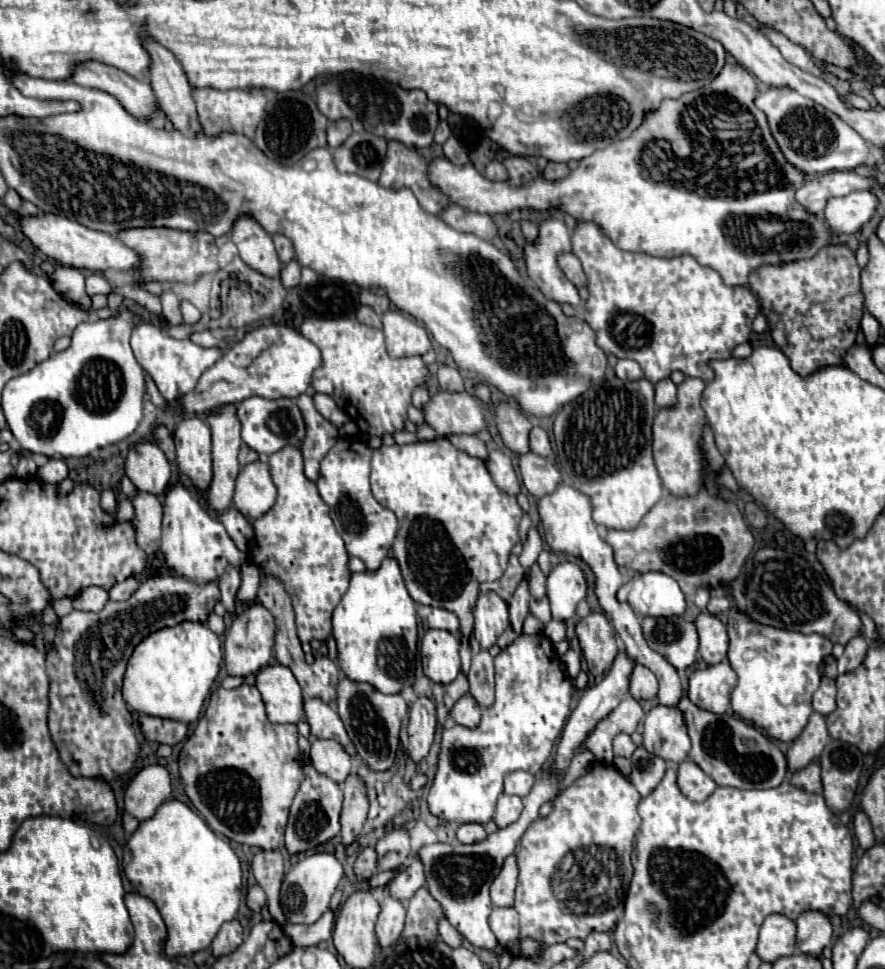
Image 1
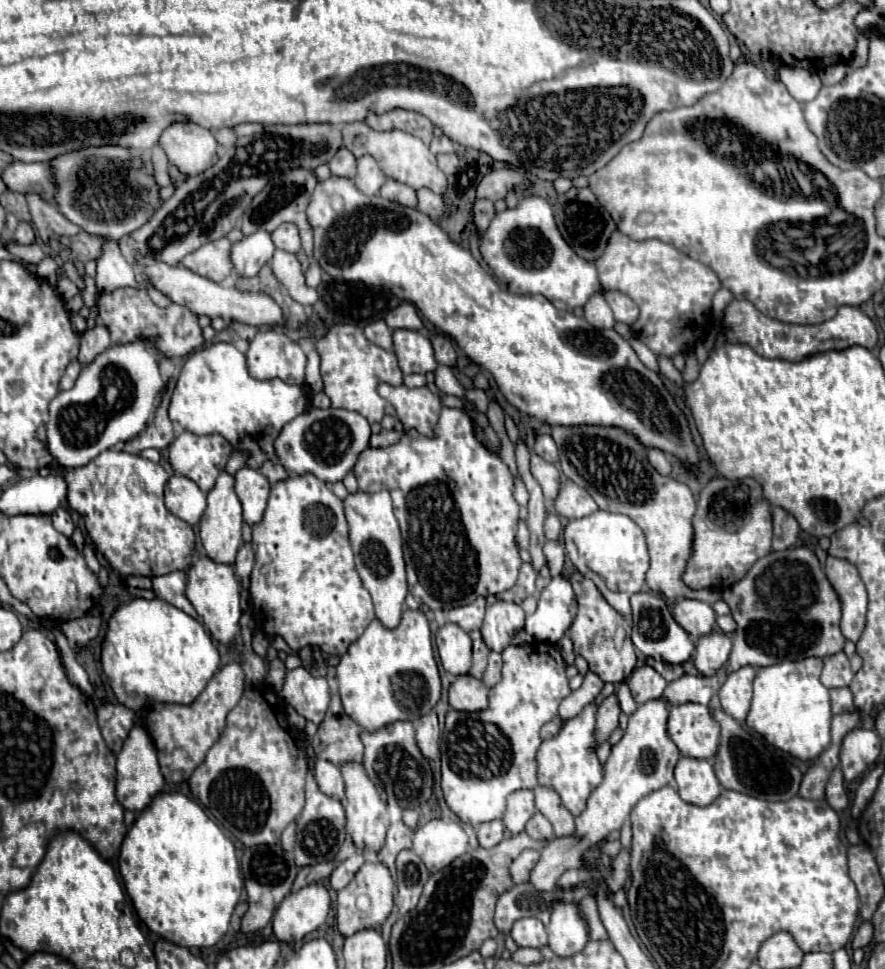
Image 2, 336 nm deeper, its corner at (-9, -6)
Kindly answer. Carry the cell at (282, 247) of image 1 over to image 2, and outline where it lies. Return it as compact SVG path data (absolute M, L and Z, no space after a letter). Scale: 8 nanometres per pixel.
M283 223L283 227L277 227L271 233L271 239L277 249L283 249L287 253L299 253L301 251L301 239L299 239L299 229L291 223Z

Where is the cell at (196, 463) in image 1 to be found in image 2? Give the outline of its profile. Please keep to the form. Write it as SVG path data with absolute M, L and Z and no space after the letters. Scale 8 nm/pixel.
M183 431L169 445L169 461L175 473L193 479L203 493L209 493L215 485L219 471L231 457L231 443L221 435L195 435Z

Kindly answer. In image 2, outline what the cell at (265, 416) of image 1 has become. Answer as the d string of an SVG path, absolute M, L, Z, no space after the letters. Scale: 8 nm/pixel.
M309 407L281 429L279 437L275 439L275 455L289 473L313 473L315 477L327 483L335 483L341 481L353 469L355 459L369 443L369 435L369 423L359 413L335 407Z

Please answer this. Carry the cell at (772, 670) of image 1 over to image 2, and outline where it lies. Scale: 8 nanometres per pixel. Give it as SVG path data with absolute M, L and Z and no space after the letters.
M805 657L801 661L781 661L777 665L759 667L753 683L753 701L747 713L747 725L761 733L767 743L801 759L813 761L829 745L831 707L829 691L821 685L821 657Z

